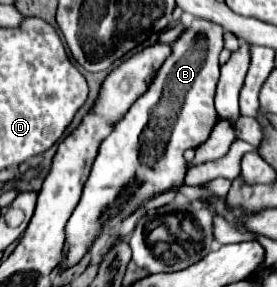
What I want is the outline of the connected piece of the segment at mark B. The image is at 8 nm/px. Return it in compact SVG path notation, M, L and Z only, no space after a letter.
M194 19L180 33L180 37L170 45L172 53L156 71L148 91L134 101L134 105L128 109L124 119L116 123L114 131L100 143L98 157L92 165L92 173L82 191L82 199L66 225L66 247L70 249L70 253L68 253L68 259L62 261L62 265L70 267L78 263L82 255L88 251L88 247L100 235L104 223L122 221L124 217L132 215L144 201L152 199L156 193L166 191L172 185L182 185L186 175L186 159L182 157L182 153L190 147L200 147L208 139L216 123L214 91L220 77L218 55L222 51L222 33L224 29L214 21Z

